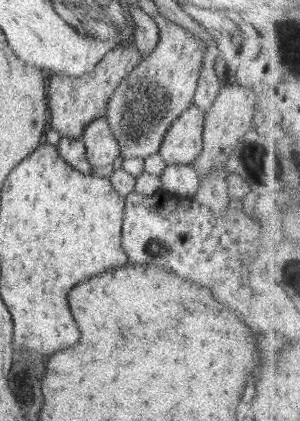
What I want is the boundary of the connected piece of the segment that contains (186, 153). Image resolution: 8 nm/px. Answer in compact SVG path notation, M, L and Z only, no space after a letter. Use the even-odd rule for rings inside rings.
M193 106L185 109L171 122L158 148L165 165L190 165L202 149L202 110Z

